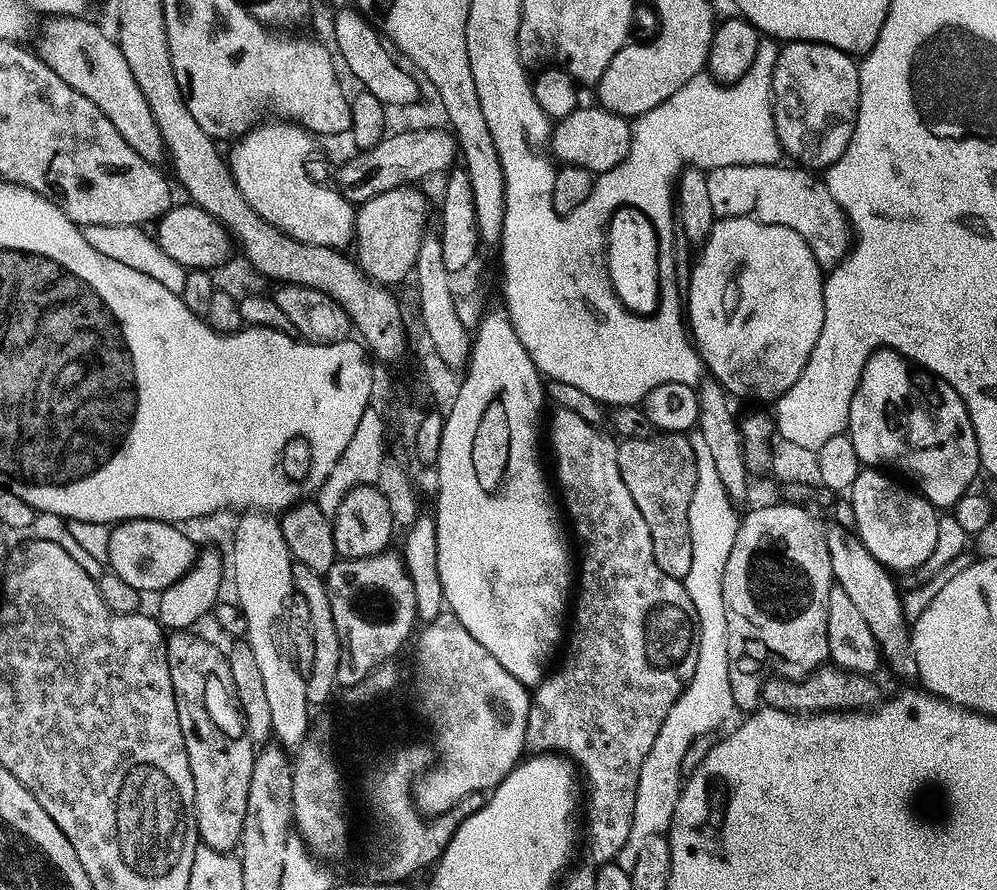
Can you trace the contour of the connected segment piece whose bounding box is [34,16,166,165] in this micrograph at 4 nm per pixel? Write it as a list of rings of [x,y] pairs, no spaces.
[[[54,16],[45,19],[41,28],[39,25],[34,51],[42,62],[46,62],[46,66],[50,66],[54,70],[54,74],[58,74],[58,78],[62,78],[62,82],[66,82],[66,86],[78,90],[78,94],[82,94],[82,98],[90,98],[90,102],[94,102],[94,106],[98,106],[98,110],[102,110],[102,114],[106,114],[106,118],[110,118],[110,122],[118,130],[118,134],[122,134],[122,138],[126,138],[128,145],[146,163],[159,165],[166,156],[164,139],[154,122],[145,95],[142,94],[142,90],[138,90],[138,82],[134,82],[134,74],[130,74],[130,66],[126,66],[126,58],[122,54],[119,43],[113,37],[111,40],[98,25],[89,22],[89,19],[81,16]]]

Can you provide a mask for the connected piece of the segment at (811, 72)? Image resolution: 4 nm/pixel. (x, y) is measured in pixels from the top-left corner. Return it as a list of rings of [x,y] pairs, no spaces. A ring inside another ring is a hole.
[[[794,40],[781,47],[772,75],[772,113],[778,142],[783,155],[792,159],[789,161],[809,170],[827,170],[831,164],[838,162],[856,129],[859,109],[860,65],[849,53],[809,40]]]

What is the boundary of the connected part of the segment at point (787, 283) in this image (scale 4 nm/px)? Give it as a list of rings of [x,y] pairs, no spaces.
[[[726,216],[717,219],[712,225],[710,234],[704,243],[699,245],[696,265],[690,268],[690,275],[686,281],[686,324],[690,329],[690,339],[700,354],[701,361],[706,365],[711,375],[726,389],[729,397],[753,396],[756,400],[775,402],[780,396],[787,396],[790,386],[798,382],[806,362],[810,358],[810,350],[814,350],[814,342],[818,342],[818,334],[822,334],[824,321],[824,278],[820,263],[814,258],[810,246],[794,230],[786,226],[762,224],[751,216]]]

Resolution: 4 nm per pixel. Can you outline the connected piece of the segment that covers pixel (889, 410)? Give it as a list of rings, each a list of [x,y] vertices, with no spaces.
[[[880,348],[872,353],[870,359],[860,375],[860,381],[856,387],[854,398],[850,402],[848,411],[848,426],[846,434],[854,442],[854,450],[858,453],[861,465],[864,466],[888,466],[884,464],[897,464],[900,468],[905,468],[912,475],[911,483],[918,489],[920,495],[925,496],[937,510],[955,509],[956,504],[964,497],[965,492],[973,487],[972,479],[975,478],[976,472],[981,471],[980,455],[978,454],[978,438],[974,434],[974,426],[970,422],[970,414],[954,386],[947,384],[942,378],[933,376],[931,372],[924,371],[919,366],[913,366],[901,352],[895,352],[892,348]]]

